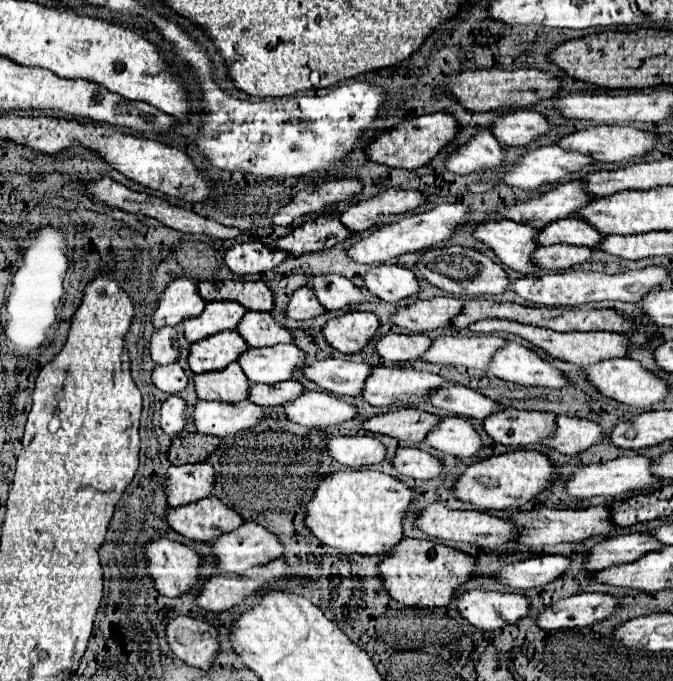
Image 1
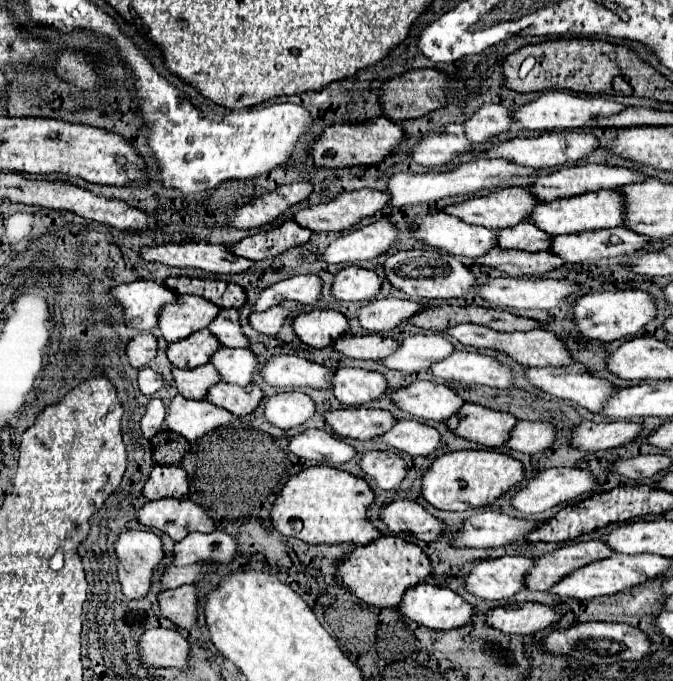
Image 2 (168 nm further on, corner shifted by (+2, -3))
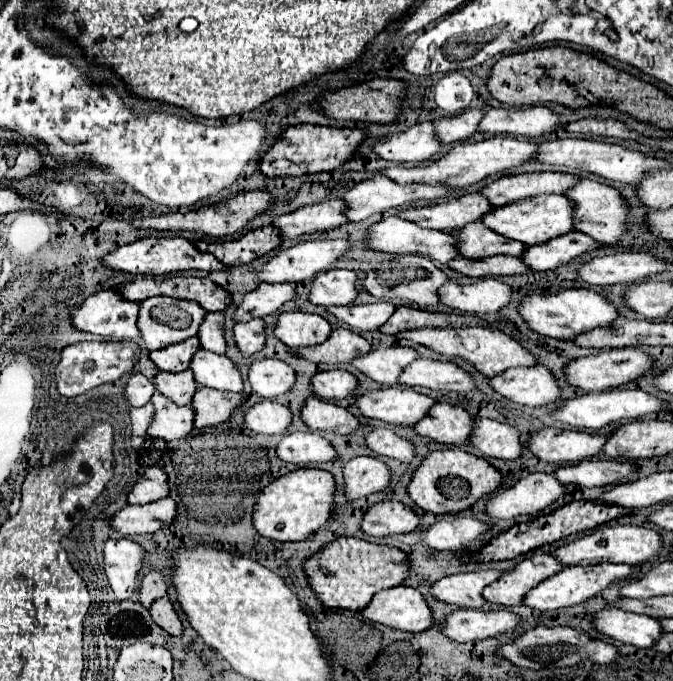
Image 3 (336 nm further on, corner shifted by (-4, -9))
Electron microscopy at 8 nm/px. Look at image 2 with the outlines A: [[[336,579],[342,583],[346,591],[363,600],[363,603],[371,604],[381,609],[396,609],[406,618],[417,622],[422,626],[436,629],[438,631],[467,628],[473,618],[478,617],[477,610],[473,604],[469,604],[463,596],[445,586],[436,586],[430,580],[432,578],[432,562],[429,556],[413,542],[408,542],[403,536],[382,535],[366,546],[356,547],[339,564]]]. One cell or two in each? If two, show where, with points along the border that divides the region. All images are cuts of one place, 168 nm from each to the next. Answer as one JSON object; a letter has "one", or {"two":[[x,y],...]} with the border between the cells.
{"A":{"two":[[430,581],[416,583],[408,588],[397,605],[397,609]]}}

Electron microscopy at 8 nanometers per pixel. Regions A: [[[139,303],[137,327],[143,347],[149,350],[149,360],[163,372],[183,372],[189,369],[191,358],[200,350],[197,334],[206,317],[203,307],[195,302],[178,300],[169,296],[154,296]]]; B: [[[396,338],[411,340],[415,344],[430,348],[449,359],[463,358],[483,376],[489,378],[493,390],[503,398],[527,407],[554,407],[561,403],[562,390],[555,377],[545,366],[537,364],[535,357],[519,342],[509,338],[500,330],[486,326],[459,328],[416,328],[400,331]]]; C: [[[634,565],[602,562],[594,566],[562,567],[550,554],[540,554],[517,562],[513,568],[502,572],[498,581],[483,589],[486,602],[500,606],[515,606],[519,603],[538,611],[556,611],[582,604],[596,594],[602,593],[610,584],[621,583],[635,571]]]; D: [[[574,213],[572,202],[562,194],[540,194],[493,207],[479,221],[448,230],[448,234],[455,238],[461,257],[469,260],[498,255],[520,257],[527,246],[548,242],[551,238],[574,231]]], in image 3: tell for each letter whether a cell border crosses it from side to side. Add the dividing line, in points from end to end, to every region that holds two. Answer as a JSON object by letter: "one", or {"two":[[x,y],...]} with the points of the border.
{"A":{"two":[[196,337],[193,335],[181,341],[175,341],[149,351]]},"B":{"two":[[537,364],[516,365],[512,368],[504,369],[489,378]]},"C":{"two":[[562,568],[542,579],[530,589],[522,597],[522,602]]},"D":{"two":[[478,221],[495,233],[527,245]]}}

